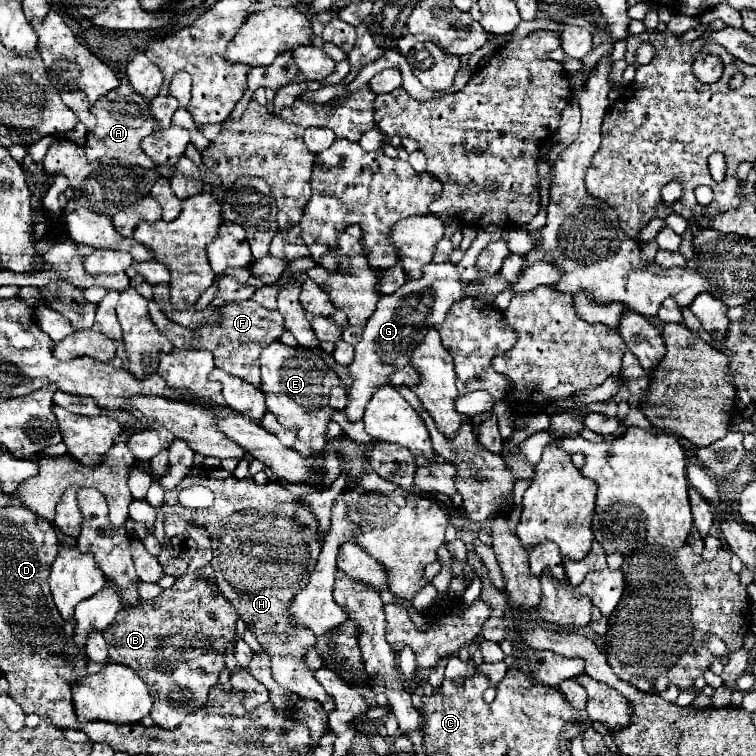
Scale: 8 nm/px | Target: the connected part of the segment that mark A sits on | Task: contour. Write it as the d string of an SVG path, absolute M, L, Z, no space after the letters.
M119 85L115 91L109 91L103 99L99 99L99 103L93 105L93 115L97 117L97 127L93 131L87 131L87 143L85 143L87 159L93 161L99 157L115 157L129 165L155 169L151 157L147 157L139 147L141 139L145 135L151 135L155 129L155 121L149 109L149 99L143 99L143 95L135 93L129 85Z

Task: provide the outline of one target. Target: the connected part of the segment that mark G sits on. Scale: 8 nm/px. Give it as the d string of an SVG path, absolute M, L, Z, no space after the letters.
M429 263L423 267L423 277L417 281L407 281L401 289L397 289L391 295L383 295L379 299L379 307L371 315L371 319L365 325L361 341L355 345L357 353L353 363L349 365L349 373L353 383L347 389L347 405L343 413L351 423L363 419L363 411L367 405L367 399L371 399L371 391L379 387L379 383L389 383L389 375L397 369L405 367L409 363L409 331L411 327L419 327L419 307L423 305L423 321L429 325L429 309L449 309L453 301L465 299L465 297L477 297L477 295L497 295L505 289L511 289L515 293L525 293L535 289L537 285L555 285L563 277L563 271L553 263L533 263L527 269L523 269L515 283L509 283L501 277L501 273L493 273L485 277L483 281L461 281L459 269L455 263Z

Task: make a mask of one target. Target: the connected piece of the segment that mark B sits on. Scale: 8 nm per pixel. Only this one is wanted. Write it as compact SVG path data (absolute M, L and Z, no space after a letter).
M209 565L205 571L193 571L189 569L183 577L179 577L173 587L165 589L157 599L143 601L137 607L127 607L123 609L115 623L111 623L105 631L103 637L109 647L109 661L121 663L121 665L131 665L137 675L147 683L151 697L155 701L155 707L151 709L151 717L155 725L163 729L175 729L183 721L183 709L195 709L201 707L207 701L209 689L217 683L219 673L225 665L221 651L223 645L227 645L233 635L235 635L235 623L237 623L237 611L231 605L229 599L221 595L217 589L217 579L215 571Z

